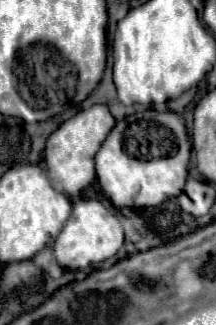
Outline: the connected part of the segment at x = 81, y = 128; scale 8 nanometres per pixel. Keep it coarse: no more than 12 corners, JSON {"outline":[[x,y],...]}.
{"outline":[[107,105],[51,133],[45,163],[55,191],[79,197],[113,129]]}

